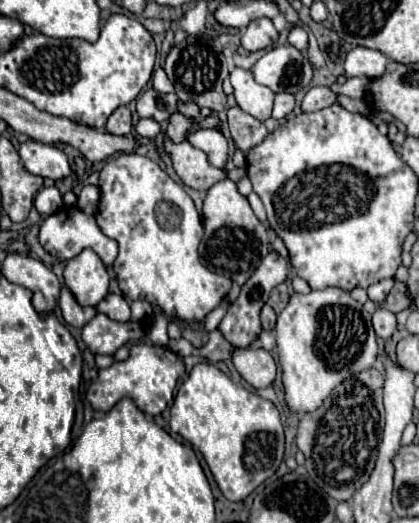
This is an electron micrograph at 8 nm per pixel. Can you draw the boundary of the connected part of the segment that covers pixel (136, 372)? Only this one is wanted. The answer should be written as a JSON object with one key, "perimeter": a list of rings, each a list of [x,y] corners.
{"perimeter":[[[139,343],[131,347],[131,355],[125,361],[117,361],[99,371],[97,381],[87,390],[87,399],[95,411],[109,411],[119,399],[129,397],[149,417],[159,415],[167,407],[167,397],[174,397],[175,385],[185,373],[185,363],[167,347]]]}

